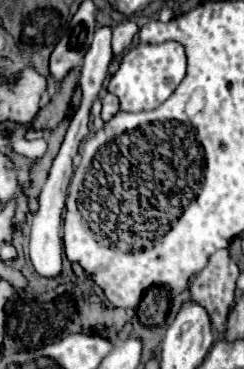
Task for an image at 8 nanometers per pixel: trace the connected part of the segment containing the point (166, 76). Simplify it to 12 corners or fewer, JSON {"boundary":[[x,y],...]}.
{"boundary":[[180,42],[136,44],[106,90],[120,110],[158,108],[186,76]]}

